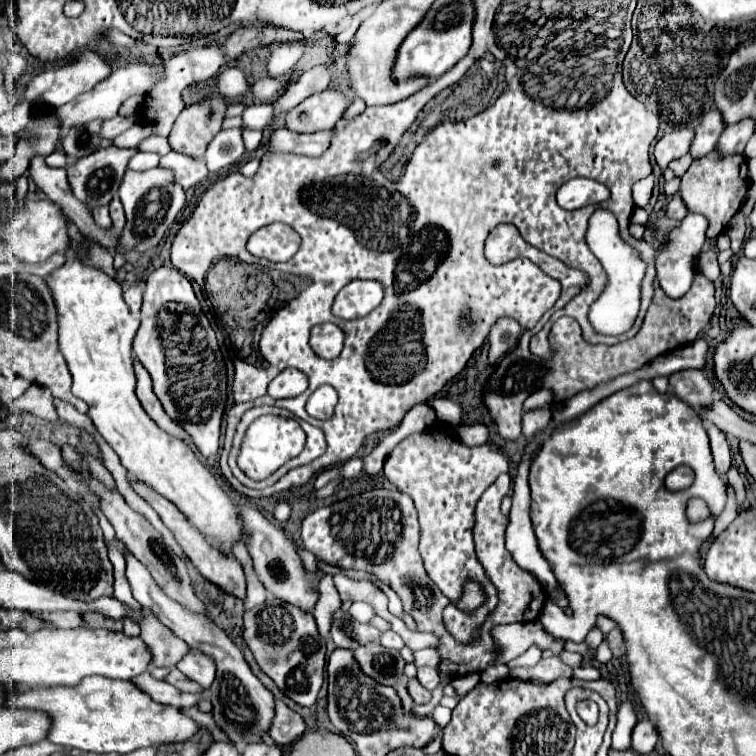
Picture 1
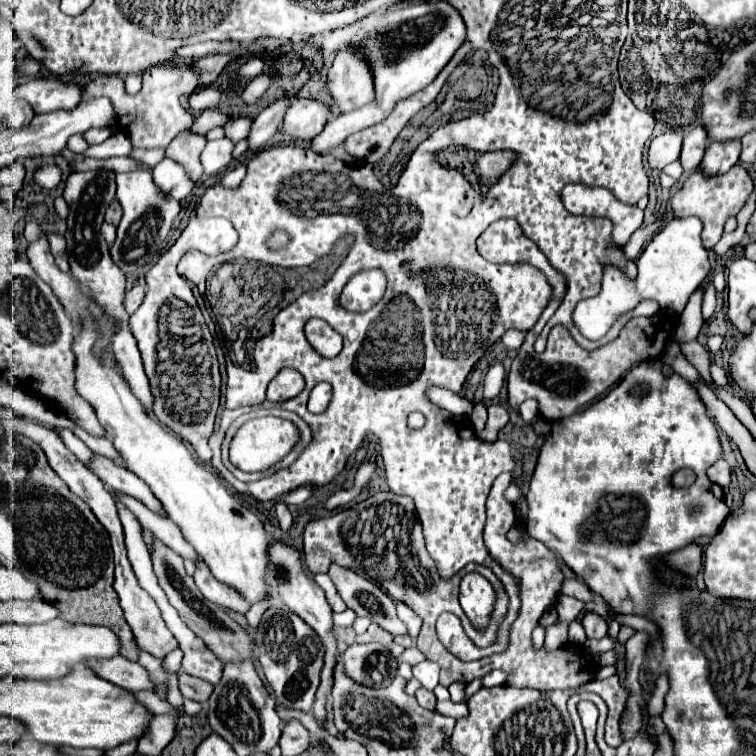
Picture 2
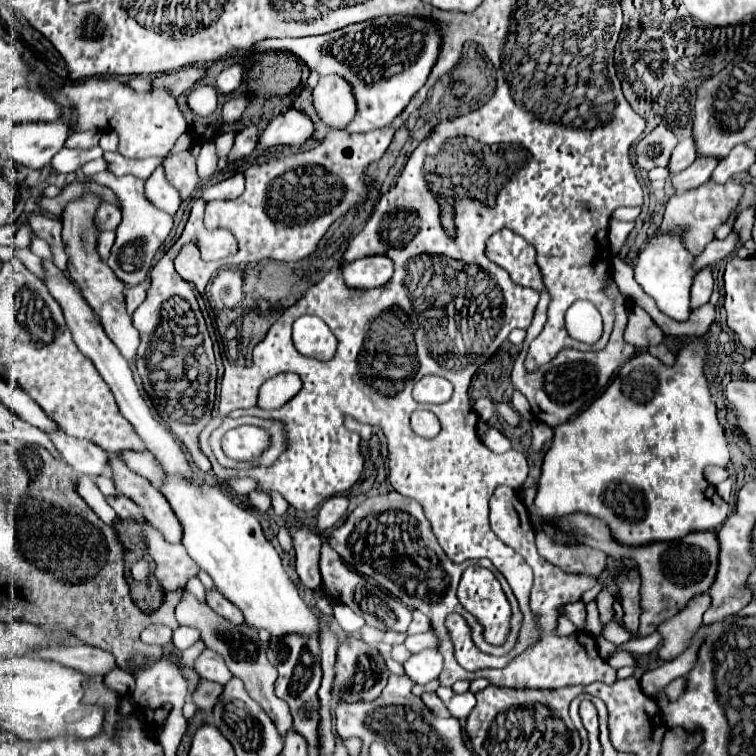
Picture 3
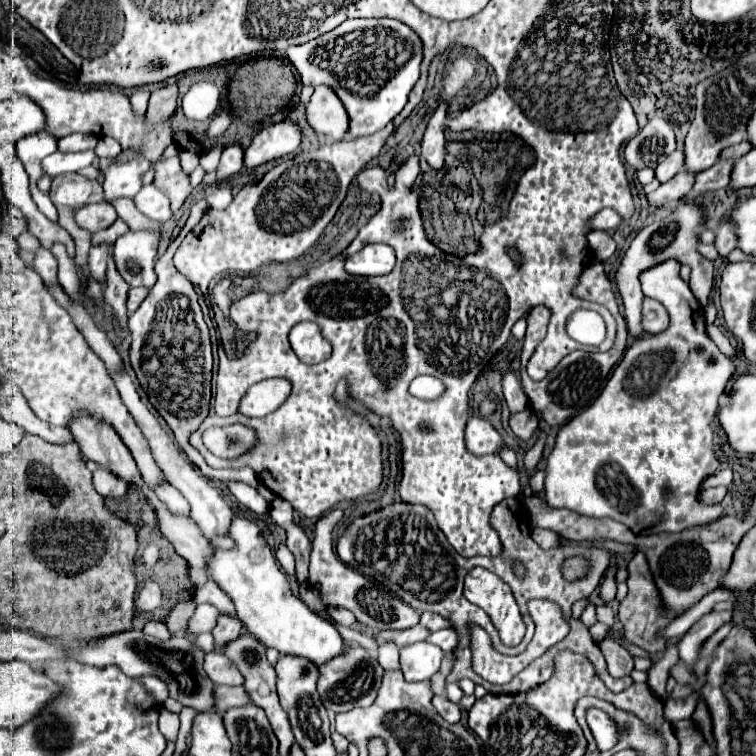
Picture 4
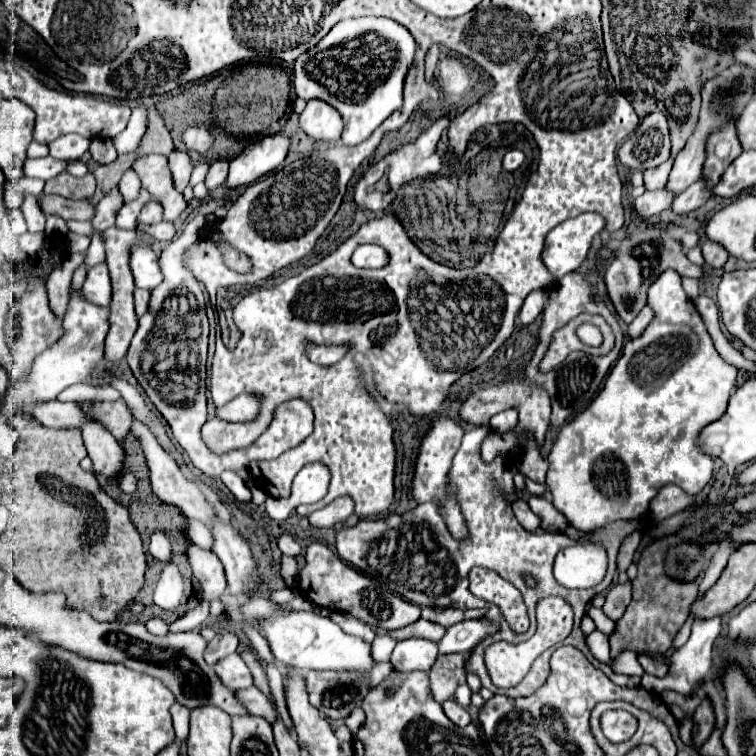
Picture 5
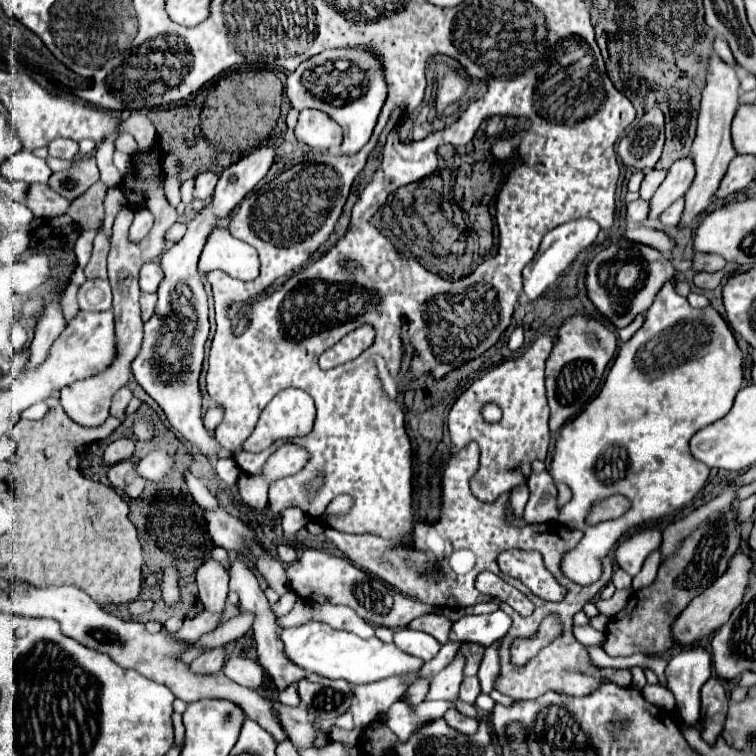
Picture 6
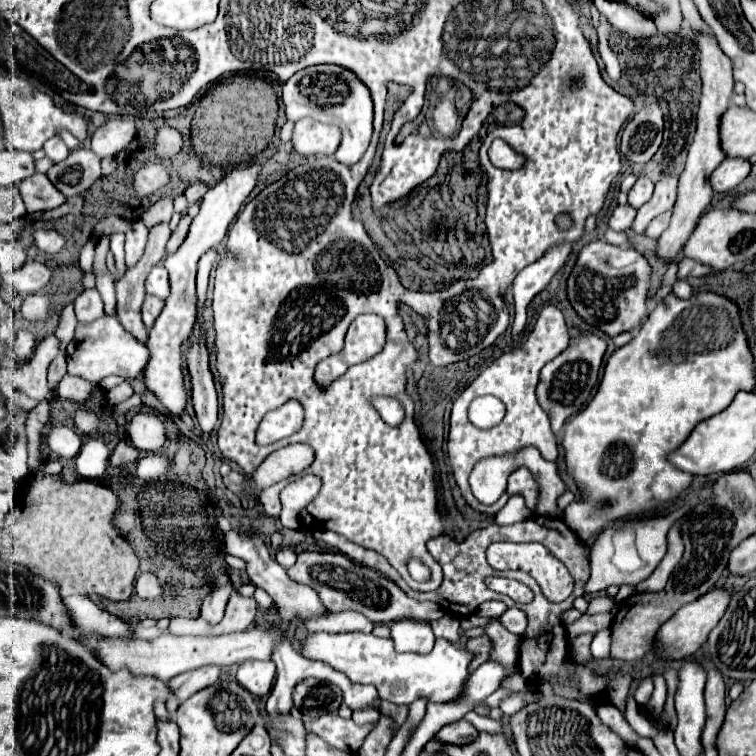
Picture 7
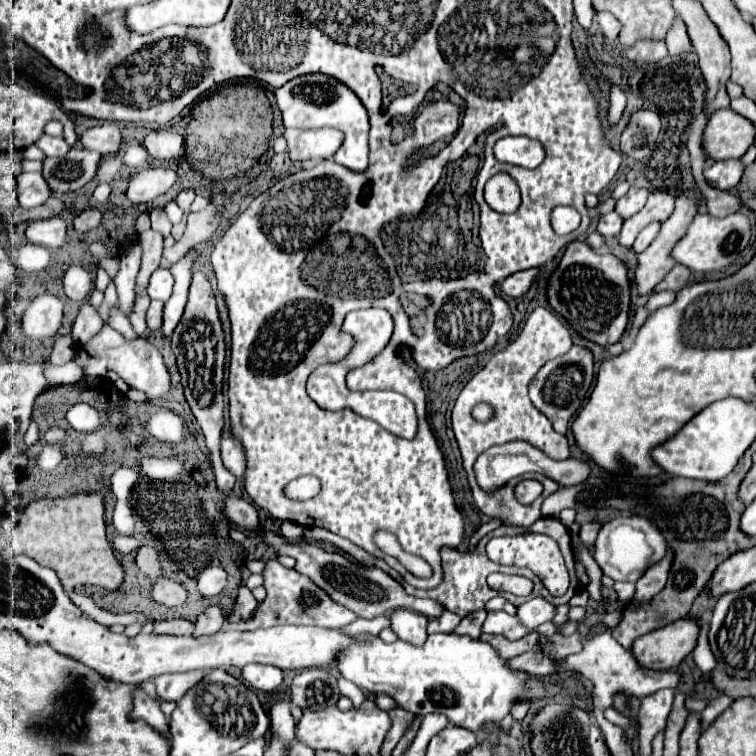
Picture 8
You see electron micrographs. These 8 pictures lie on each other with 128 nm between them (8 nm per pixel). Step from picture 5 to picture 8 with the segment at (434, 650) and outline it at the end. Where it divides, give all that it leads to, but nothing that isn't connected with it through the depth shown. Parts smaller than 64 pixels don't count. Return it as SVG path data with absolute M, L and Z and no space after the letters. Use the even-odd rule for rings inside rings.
M396 608L390 614L392 620L392 630L398 634L400 640L410 642L410 644L424 644L426 640L426 626L428 618L418 612L410 612L406 608Z

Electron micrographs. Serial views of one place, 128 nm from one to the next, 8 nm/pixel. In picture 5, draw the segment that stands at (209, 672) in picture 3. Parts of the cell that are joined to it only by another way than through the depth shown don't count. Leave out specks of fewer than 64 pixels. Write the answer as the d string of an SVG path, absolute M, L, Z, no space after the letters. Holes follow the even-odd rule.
M232 654L226 656L224 660L214 664L214 672L220 676L220 680L224 684L228 684L228 688L232 690L242 690L242 688L250 688L252 682L252 674L250 668L246 666L246 662L240 658L240 654Z

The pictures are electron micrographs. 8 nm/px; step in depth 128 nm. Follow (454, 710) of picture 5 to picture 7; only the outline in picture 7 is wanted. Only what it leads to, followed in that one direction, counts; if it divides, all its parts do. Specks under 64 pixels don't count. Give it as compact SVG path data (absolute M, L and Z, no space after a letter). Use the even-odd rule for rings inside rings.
M462 718L458 722L444 726L436 734L436 740L442 744L460 744L462 746L462 744L470 744L472 740L476 740L476 736L478 736L478 730Z

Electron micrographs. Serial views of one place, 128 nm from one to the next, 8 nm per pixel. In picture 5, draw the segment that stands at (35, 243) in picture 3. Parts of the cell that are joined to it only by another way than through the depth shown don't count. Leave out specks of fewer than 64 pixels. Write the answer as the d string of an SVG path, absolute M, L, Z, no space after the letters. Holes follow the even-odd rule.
M72 254L60 268L56 268L48 282L46 282L46 290L48 290L48 304L50 310L56 318L64 318L66 314L66 306L68 306L68 288L72 282L72 274L74 270L82 264L84 256L82 254Z

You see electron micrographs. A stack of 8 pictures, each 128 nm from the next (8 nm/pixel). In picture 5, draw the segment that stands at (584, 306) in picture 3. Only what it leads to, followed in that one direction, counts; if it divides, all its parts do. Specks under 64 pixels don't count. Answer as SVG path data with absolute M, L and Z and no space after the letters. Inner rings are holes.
M582 324L576 333L580 340L589 346L599 346L603 341L600 330L592 324Z

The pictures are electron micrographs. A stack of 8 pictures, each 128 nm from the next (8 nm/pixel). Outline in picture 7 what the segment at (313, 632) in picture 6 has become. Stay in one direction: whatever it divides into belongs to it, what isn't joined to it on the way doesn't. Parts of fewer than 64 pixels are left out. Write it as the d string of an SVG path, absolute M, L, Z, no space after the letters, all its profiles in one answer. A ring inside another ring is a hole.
M364 632L312 634L302 642L302 654L310 660L330 664L344 672L352 682L376 686L378 696L392 704L412 704L418 698L426 698L428 702L456 702L462 696L464 682L470 676L470 662L474 658L466 648L440 638L428 654L400 654L394 650L392 638L378 638Z

